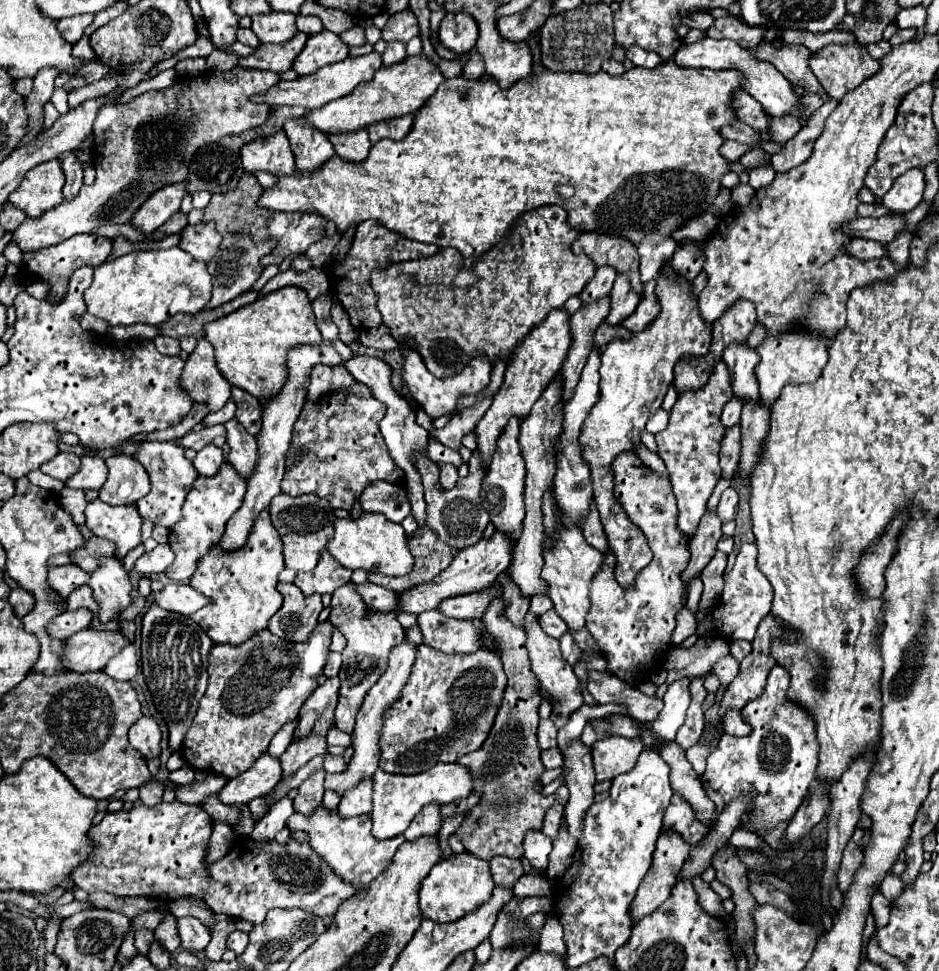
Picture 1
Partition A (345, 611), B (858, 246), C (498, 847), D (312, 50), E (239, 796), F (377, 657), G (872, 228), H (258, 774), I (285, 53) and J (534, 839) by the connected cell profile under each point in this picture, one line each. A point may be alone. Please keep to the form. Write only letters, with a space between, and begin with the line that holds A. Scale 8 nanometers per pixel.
A F
B
C
D
E H
G
I
J

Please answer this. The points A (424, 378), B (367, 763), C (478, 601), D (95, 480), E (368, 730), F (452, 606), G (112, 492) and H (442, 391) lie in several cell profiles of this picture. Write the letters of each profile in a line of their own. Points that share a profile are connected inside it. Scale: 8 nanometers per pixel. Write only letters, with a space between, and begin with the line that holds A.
A H
B E
C F
D
G

